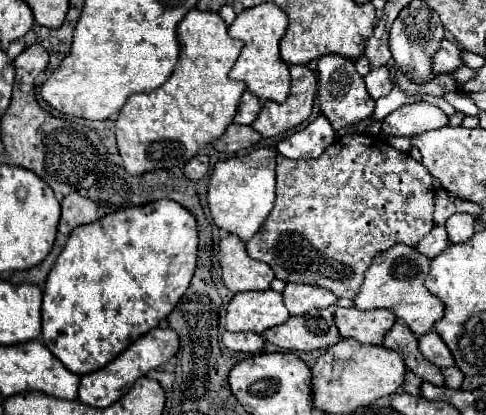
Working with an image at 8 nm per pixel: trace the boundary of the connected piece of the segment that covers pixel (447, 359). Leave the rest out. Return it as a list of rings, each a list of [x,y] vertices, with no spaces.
[[[429,332],[425,336],[419,338],[419,352],[429,360],[433,362],[435,366],[443,368],[443,366],[453,366],[453,356],[449,352],[449,348],[439,340],[439,334],[437,332]]]

